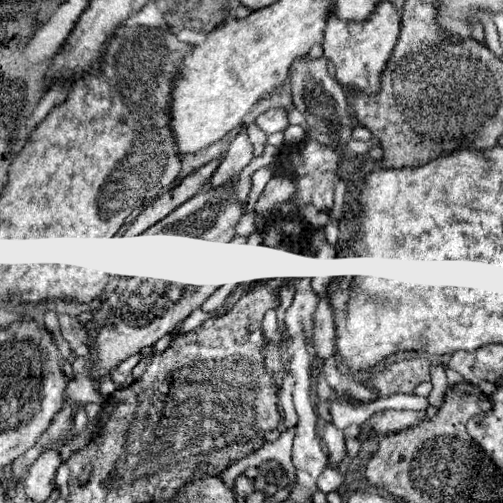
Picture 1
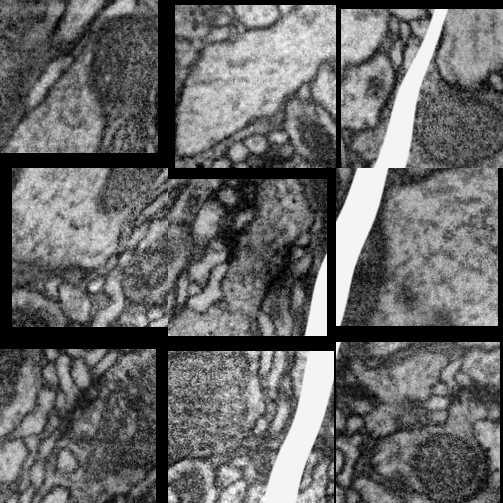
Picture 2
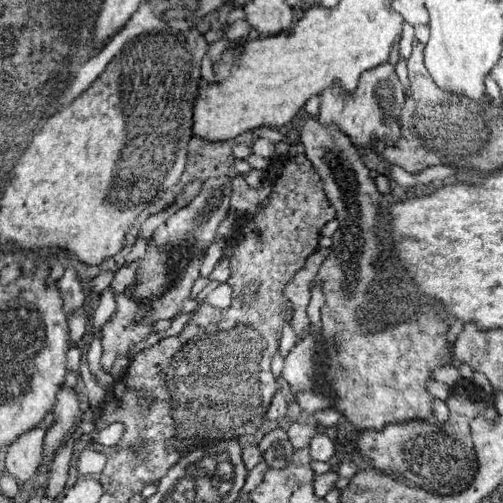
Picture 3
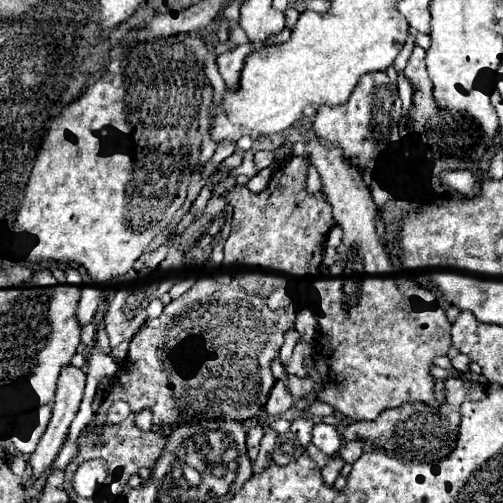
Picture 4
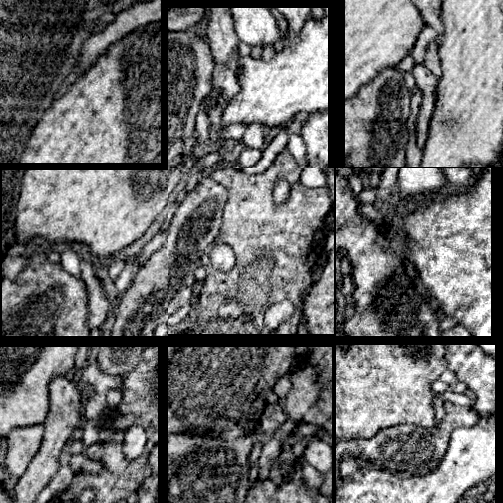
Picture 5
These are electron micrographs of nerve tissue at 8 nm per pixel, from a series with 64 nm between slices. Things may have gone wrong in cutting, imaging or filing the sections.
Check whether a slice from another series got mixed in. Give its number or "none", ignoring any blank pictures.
none

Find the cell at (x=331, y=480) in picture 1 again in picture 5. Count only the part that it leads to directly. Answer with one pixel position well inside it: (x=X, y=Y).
(x=319, y=454)

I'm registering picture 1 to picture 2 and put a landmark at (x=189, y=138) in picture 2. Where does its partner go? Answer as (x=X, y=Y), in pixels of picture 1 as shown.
(x=201, y=128)

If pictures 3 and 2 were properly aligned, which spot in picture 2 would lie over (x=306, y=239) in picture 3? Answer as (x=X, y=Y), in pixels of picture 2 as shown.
(x=284, y=249)

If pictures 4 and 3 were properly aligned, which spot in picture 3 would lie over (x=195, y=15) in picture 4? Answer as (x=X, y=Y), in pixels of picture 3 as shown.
(x=197, y=4)

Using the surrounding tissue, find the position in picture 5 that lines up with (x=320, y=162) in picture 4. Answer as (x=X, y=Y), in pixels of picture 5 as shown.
(x=311, y=162)

